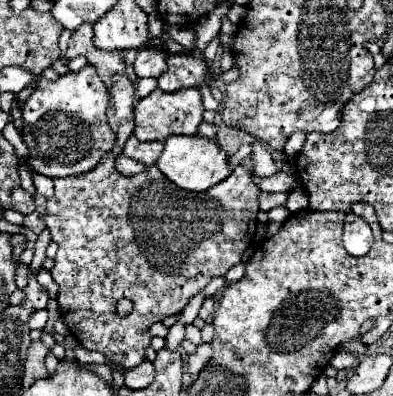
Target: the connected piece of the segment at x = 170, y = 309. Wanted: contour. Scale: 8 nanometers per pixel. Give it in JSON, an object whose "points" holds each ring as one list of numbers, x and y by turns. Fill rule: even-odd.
{"points":[[108,151,102,155,100,163,96,165,96,169,80,175,80,177,66,177,66,179,54,179,54,197,48,199,46,203,46,225,52,233,52,239,58,243,58,253,54,257,56,265,52,267,52,277,54,281,58,283,58,307,60,307,60,315,62,315,62,321,66,323,66,327,70,329,70,333,74,337,78,337,78,343,90,351,98,351,102,353,104,357,114,357,114,363,120,363,122,367,134,367,138,365,140,361,144,361,144,349,150,345,150,333,148,333,148,327,152,323,158,323,162,321,164,317,168,315,176,315,180,313,188,299,192,295,196,295,198,291,202,291,212,277,216,275,224,275,230,267,234,267,236,263,242,261,242,253,252,245,252,239,256,235,256,215,258,215,258,193,260,189,252,183,252,171,244,165,236,165,234,171,230,173,230,177,226,177,222,183,214,185,212,189,208,191,200,191,200,193,192,193,192,191,182,191,178,189,174,183,170,183,156,165,144,169,142,173,138,175,132,175,132,177,124,177,116,171,116,165,114,165,114,155],[122,297,128,297,132,303,134,303,134,309,132,313,124,319,116,313,116,303,118,299]]}

